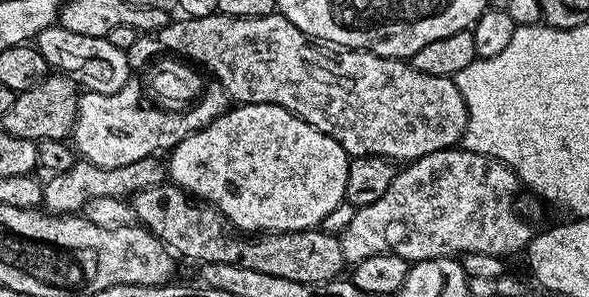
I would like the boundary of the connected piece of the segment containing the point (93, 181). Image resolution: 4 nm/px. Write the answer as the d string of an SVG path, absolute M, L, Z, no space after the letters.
M158 156L132 160L132 164L124 164L124 168L100 168L91 162L78 160L70 171L51 173L48 178L50 179L45 179L42 192L45 209L52 214L78 214L85 211L97 197L126 200L144 188L161 186L167 181L168 170L163 159Z

